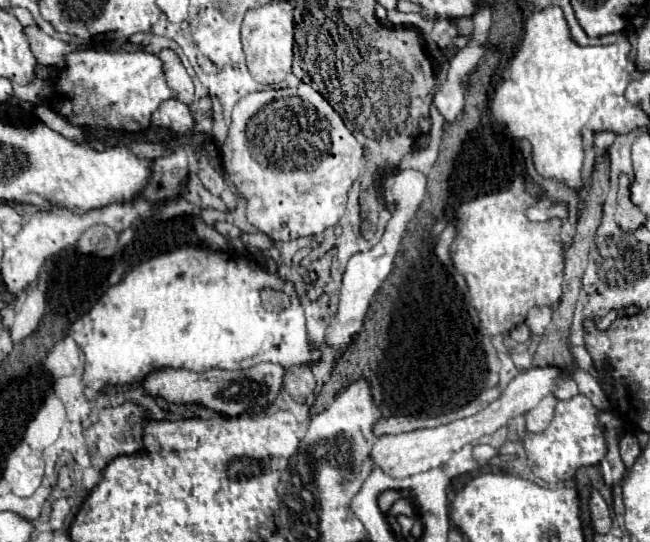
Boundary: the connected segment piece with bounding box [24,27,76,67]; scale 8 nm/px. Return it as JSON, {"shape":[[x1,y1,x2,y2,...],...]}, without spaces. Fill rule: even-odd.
{"shape":[[26,27,24,31,28,31,28,39,32,43,32,51,38,59,40,65,56,65,56,67,64,67,66,65,66,57,76,51,76,47,72,43,54,39,50,35,46,35,40,27]]}

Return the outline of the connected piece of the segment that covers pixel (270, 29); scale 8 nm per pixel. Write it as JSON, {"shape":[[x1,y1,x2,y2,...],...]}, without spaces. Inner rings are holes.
{"shape":[[274,1,264,7,252,9,246,13,242,23,242,47,246,55,246,65,252,77,268,87,274,87,284,81,292,71,292,47,294,47,294,21,292,5,288,1]]}

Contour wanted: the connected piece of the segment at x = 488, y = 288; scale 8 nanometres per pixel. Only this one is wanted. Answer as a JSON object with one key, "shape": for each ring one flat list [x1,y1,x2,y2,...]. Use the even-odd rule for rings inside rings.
{"shape":[[518,175,506,189,464,203,458,211,456,237,450,257,466,279,470,303,478,311,484,335,502,335,524,323,526,313,538,305,556,305,562,295,564,255,558,217,532,223,524,211,538,199,526,193,524,177]]}

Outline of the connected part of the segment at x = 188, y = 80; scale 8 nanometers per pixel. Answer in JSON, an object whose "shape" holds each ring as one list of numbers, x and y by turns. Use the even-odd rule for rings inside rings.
{"shape":[[162,49,158,53,158,59,162,61,162,69,164,69,164,79,168,83,168,87,176,93,176,99,192,105,194,103,194,85,192,85,192,77,186,73,180,57,172,51,172,49]]}

